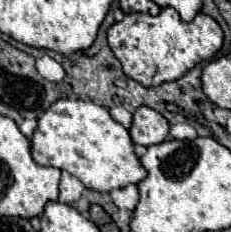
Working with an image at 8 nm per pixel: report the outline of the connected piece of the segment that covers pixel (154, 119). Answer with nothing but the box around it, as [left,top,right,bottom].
[130,107,168,145]

